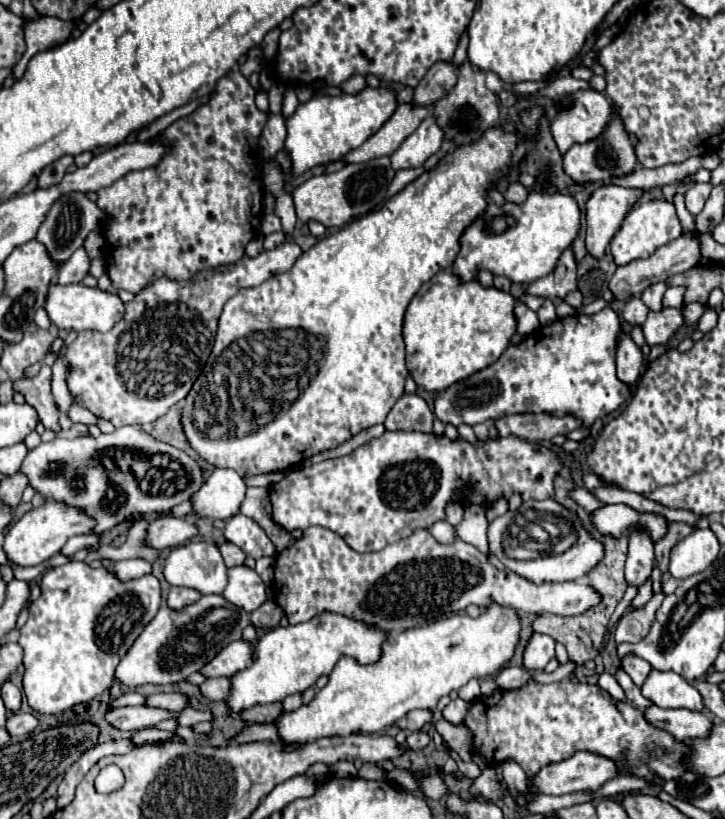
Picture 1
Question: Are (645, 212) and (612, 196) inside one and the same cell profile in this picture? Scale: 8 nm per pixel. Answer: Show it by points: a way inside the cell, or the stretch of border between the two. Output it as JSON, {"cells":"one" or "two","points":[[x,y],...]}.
{"cells":"two","points":[[609,248],[614,235],[622,227],[626,215],[639,202],[645,199]]}

